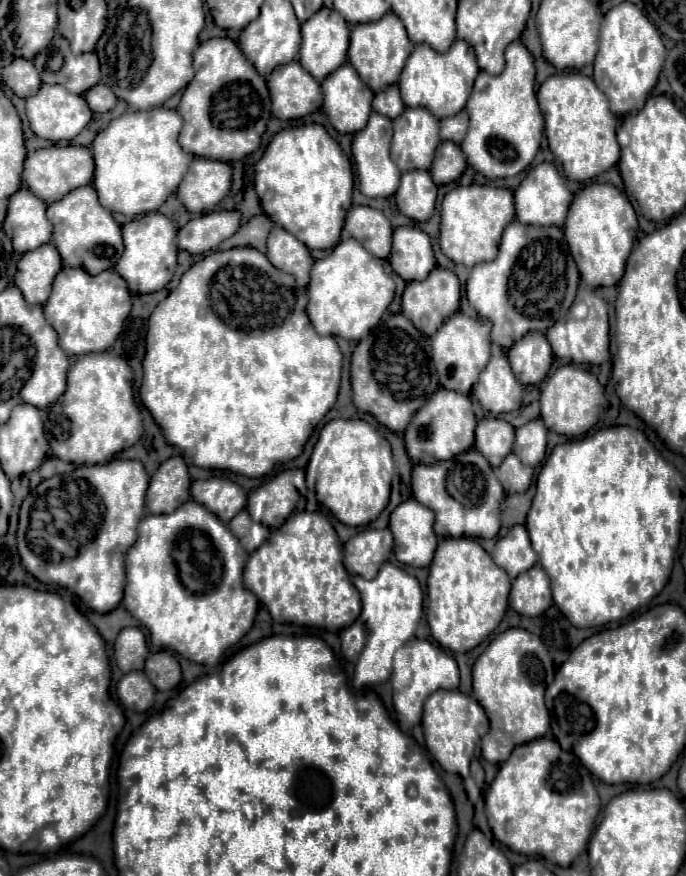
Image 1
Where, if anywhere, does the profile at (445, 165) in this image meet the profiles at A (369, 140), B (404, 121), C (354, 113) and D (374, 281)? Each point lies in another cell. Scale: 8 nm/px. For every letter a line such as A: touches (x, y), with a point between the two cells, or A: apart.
A: apart
B: touches (434, 155)
C: apart
D: apart

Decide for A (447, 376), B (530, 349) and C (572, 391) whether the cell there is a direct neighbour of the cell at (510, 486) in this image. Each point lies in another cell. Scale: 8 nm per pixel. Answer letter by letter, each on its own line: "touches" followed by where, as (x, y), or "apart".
A: apart
B: apart
C: apart

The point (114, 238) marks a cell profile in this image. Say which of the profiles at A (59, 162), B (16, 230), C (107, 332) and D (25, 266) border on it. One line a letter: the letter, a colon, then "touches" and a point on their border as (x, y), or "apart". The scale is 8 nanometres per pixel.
A: touches (69, 191)
B: touches (50, 222)
C: touches (87, 271)
D: touches (58, 252)

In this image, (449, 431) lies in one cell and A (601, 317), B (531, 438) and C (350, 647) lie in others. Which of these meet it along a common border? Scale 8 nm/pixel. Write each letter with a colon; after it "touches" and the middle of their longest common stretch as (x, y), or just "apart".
A: apart
B: apart
C: apart

